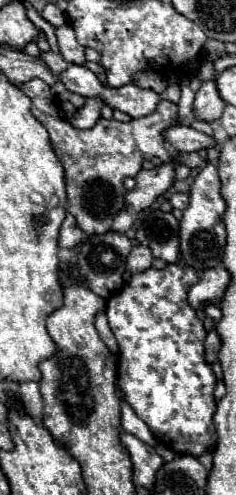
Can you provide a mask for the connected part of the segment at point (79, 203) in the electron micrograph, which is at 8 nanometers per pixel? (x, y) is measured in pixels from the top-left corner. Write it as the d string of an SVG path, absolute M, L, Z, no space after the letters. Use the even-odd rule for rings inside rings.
M31 79L19 87L33 101L31 113L43 125L47 125L55 155L59 157L59 161L65 167L67 213L71 213L75 217L77 227L85 235L109 233L113 229L113 219L125 207L127 189L123 185L123 179L135 177L141 171L143 157L149 157L149 159L161 157L163 161L167 161L171 157L165 147L165 141L161 137L161 131L175 123L177 105L173 105L169 101L161 101L159 107L155 109L155 113L151 113L147 117L131 119L127 123L121 123L115 119L111 119L111 121L99 119L93 129L83 131L83 129L75 129L73 125L69 125L69 121L61 117L59 109L51 109L51 107L57 107L57 103L53 103L51 87L47 83L43 83L39 79Z

